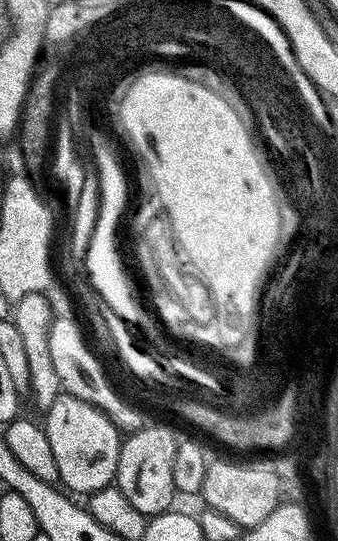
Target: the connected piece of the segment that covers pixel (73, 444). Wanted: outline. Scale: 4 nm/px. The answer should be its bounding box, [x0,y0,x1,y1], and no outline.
[43,391,123,495]

